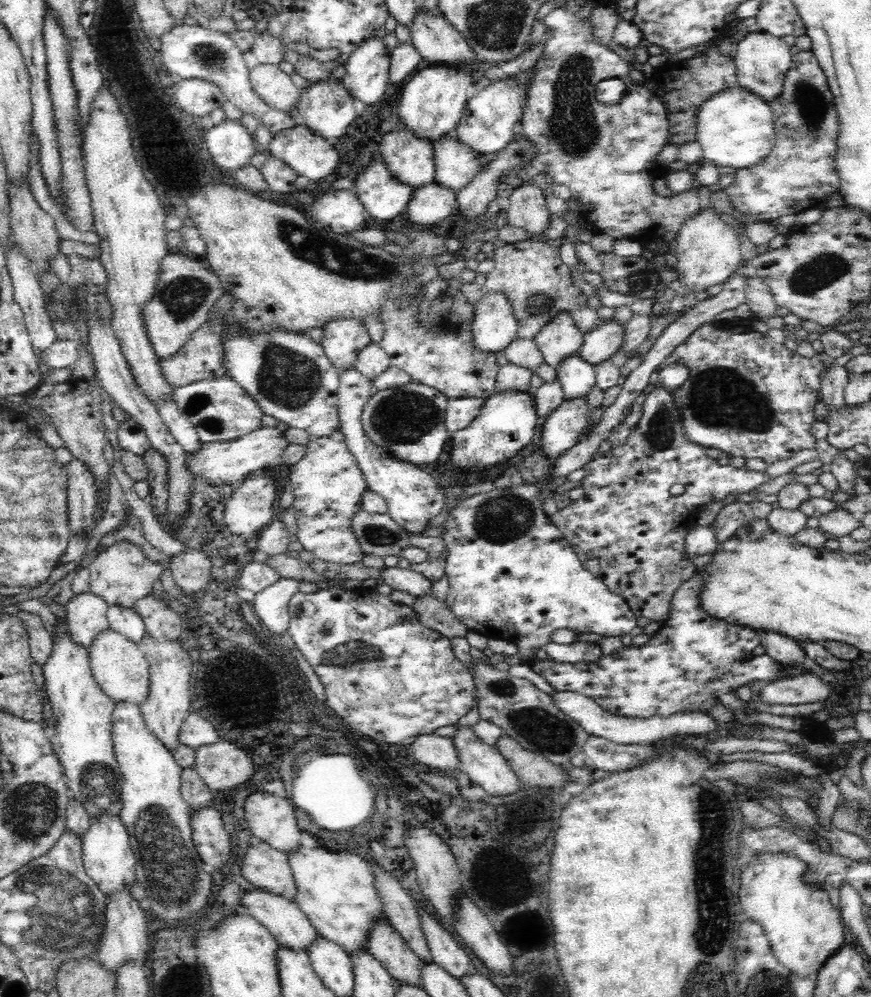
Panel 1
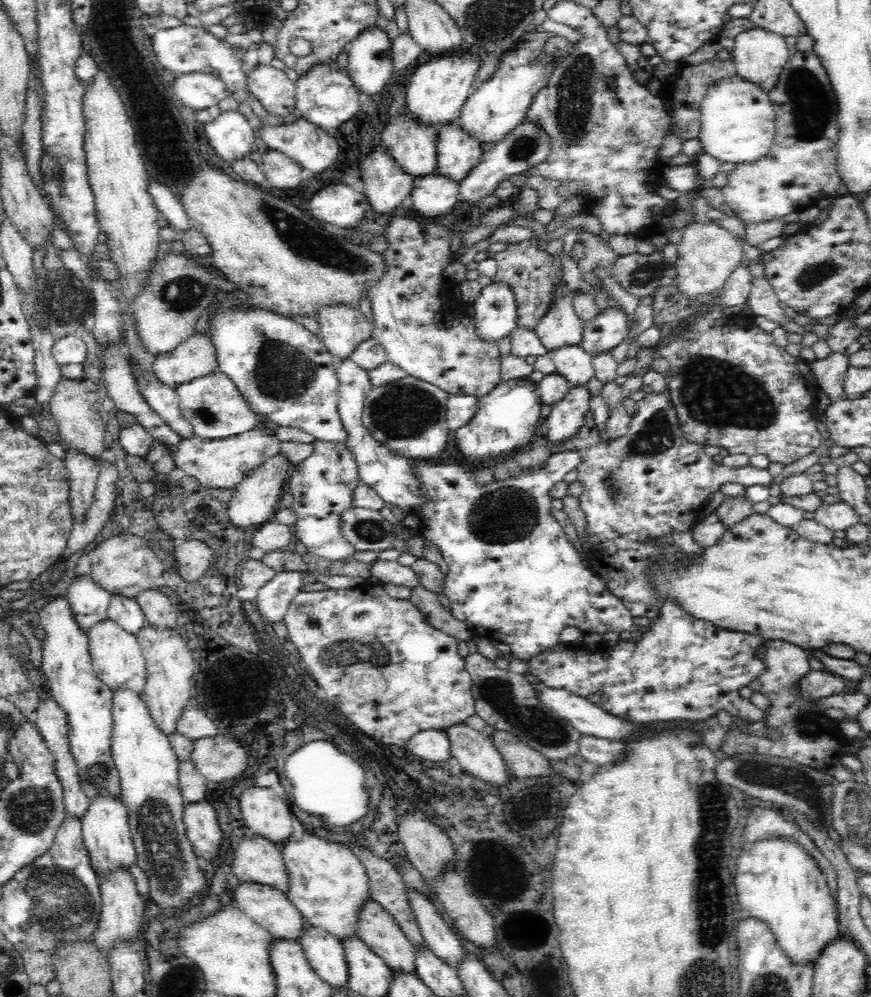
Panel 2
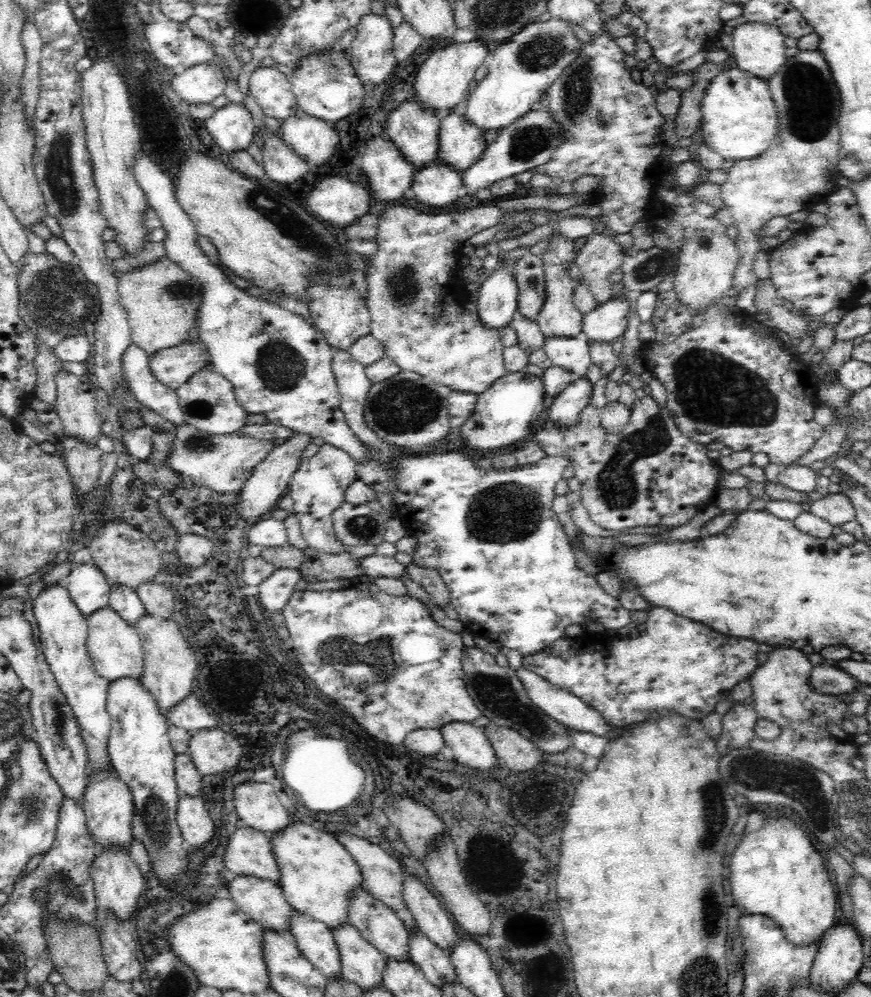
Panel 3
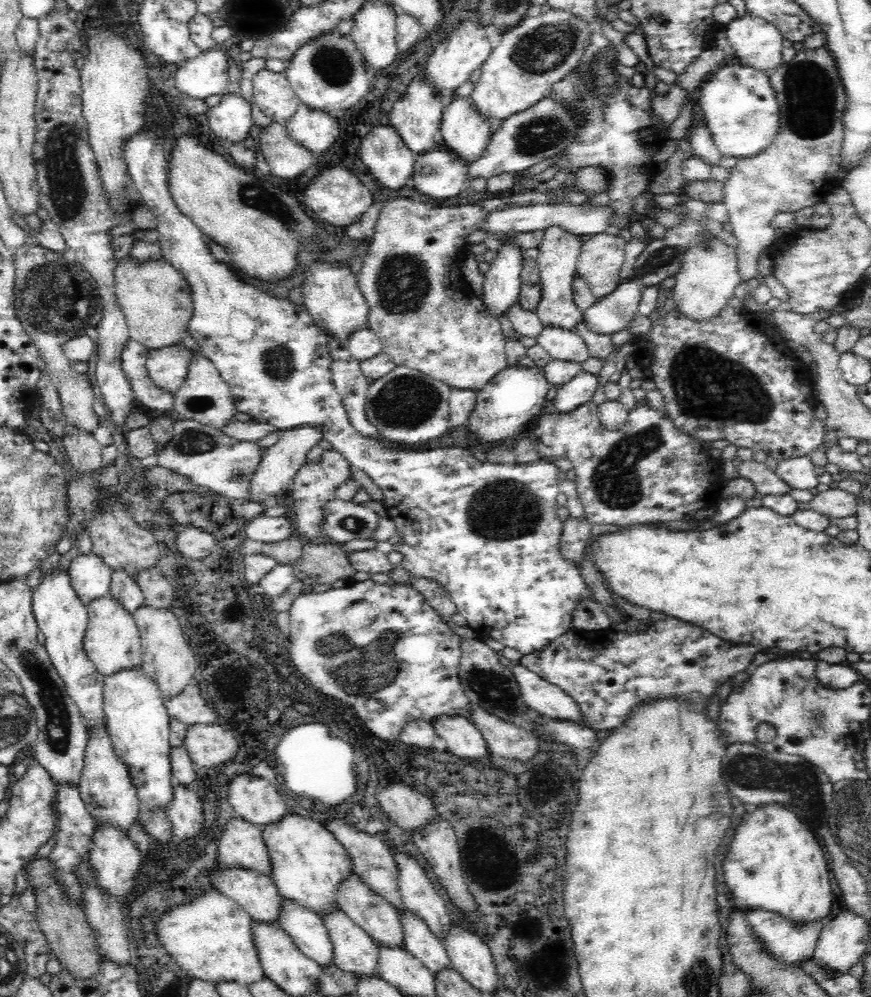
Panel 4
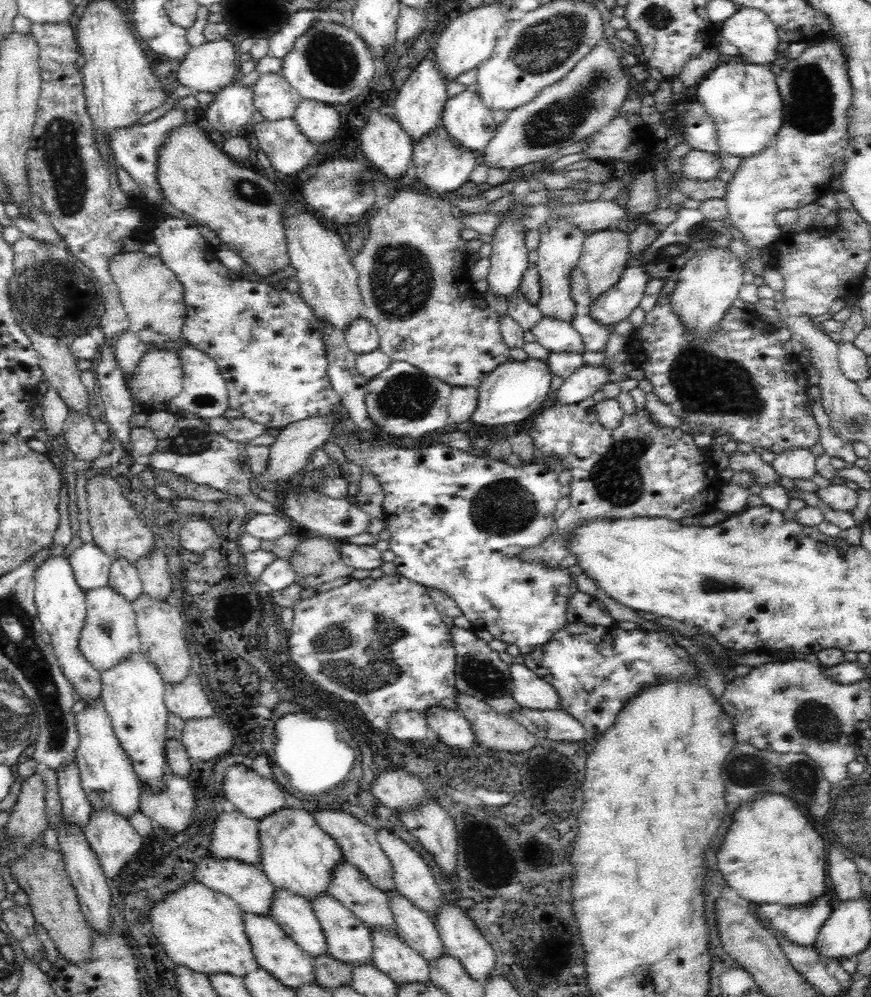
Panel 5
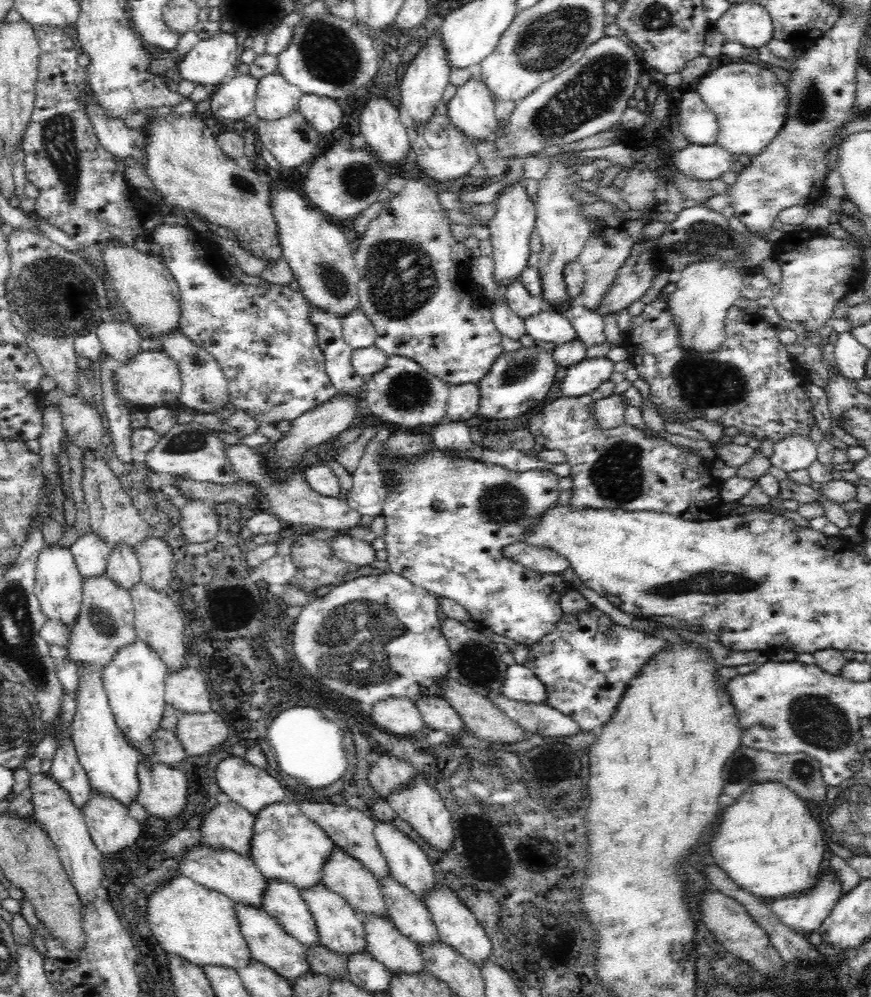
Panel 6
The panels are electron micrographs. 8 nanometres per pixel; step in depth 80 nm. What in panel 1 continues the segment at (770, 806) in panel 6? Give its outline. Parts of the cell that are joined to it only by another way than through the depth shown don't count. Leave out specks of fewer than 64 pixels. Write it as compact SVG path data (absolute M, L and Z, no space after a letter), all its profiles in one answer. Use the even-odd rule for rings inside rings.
M760 854L760 857L750 859L746 869L739 876L740 887L737 895L738 904L741 905L742 920L749 919L762 925L769 948L776 955L776 960L780 961L788 972L794 973L803 980L809 978L809 981L815 981L824 962L848 944L849 938L846 937L847 931L841 919L840 909L832 904L828 891L804 882L802 879L804 870L808 870L808 865L800 861L800 858L787 854Z

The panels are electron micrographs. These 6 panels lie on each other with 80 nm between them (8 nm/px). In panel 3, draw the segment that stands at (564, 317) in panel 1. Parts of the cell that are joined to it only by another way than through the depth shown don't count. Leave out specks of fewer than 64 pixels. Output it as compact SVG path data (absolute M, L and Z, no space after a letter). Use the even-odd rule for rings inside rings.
M557 229L552 234L552 240L548 248L544 251L542 261L544 261L544 275L546 281L546 302L544 308L536 316L536 322L540 327L540 332L544 338L548 337L572 337L578 336L583 327L583 314L573 304L573 294L575 282L570 278L570 266L575 263L577 256L574 242L565 238Z

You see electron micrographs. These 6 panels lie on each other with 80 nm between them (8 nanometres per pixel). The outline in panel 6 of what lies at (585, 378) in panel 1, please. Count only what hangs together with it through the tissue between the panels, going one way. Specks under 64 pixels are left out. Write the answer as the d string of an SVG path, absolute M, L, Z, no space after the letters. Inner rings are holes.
M544 307L538 314L524 320L526 333L534 340L554 342L557 346L576 341L577 332L562 312Z

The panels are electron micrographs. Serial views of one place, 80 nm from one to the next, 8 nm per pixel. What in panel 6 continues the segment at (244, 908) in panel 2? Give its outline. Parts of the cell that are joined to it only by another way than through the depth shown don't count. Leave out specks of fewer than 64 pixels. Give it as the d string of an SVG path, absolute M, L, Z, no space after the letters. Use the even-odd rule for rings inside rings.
M199 845L190 850L179 862L179 869L183 871L184 876L206 888L221 892L236 903L248 905L249 908L262 908L268 882L252 858L241 857L240 854L230 851L209 849L205 845Z

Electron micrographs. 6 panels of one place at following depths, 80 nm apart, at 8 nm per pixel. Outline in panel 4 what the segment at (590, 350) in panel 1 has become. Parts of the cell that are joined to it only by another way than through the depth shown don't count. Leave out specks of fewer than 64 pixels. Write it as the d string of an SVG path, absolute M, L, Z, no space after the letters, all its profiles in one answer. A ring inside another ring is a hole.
M629 278L619 284L614 292L598 299L592 308L584 311L584 325L588 325L589 332L610 336L629 327L629 323L637 315L642 286L638 278Z

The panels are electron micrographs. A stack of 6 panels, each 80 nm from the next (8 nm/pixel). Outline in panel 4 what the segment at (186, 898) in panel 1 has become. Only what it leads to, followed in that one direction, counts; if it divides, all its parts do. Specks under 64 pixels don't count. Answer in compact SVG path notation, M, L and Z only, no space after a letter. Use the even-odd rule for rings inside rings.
M140 668L126 669L123 672L116 673L114 676L104 677L104 702L103 710L108 720L107 730L109 739L113 746L114 757L120 760L130 775L130 781L136 788L137 800L140 806L137 808L138 822L144 824L148 834L156 838L158 842L166 844L172 840L172 831L170 815L168 815L168 806L174 797L175 787L172 785L172 746L169 742L169 724L170 716L165 708L166 703L162 701L160 689L156 688L152 680L144 674L145 670Z

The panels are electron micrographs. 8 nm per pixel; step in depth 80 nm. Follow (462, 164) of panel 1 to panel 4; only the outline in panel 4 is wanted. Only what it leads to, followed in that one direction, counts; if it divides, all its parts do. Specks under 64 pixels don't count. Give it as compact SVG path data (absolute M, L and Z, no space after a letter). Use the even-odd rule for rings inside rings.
M456 97L443 110L441 138L443 146L463 164L479 159L488 146L493 132L490 122L473 110L472 99Z

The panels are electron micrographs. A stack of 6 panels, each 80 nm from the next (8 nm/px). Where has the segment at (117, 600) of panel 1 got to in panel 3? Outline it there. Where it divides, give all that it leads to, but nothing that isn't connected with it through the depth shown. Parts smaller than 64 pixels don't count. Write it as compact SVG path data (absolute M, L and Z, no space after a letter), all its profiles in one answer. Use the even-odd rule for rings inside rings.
M124 520L106 522L90 540L88 547L92 555L92 564L104 573L110 586L124 585L130 589L138 589L145 582L158 579L163 571L162 556L154 541Z

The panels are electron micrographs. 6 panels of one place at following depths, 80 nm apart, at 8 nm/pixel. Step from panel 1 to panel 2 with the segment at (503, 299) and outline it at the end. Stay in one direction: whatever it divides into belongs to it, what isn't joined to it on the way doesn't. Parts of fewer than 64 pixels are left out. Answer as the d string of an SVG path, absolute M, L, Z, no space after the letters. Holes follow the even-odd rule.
M492 282L471 307L474 312L476 333L484 341L498 343L511 336L517 327L517 303L512 288L504 282Z

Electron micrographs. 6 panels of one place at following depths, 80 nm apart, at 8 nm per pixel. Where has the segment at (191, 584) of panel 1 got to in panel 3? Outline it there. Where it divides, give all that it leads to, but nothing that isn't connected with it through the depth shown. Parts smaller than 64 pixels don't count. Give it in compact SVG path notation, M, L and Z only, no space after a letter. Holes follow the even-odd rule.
M188 533L179 537L176 544L176 552L180 562L187 568L201 570L202 565L206 565L213 555L214 543L203 536Z

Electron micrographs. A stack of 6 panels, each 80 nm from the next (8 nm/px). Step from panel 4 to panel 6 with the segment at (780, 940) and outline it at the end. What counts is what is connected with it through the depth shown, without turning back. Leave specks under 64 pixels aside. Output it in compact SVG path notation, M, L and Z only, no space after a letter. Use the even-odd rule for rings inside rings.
M832 869L824 870L812 890L802 896L779 898L770 903L769 910L791 932L817 931L842 897L842 887L836 880L838 877Z

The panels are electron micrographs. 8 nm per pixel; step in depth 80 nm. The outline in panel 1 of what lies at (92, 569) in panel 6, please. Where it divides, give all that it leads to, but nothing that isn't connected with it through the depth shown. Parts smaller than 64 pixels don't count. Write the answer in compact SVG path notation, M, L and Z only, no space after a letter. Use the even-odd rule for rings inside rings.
M94 593L73 594L67 602L68 631L74 642L89 650L91 642L103 630L109 628L107 619L108 603Z

